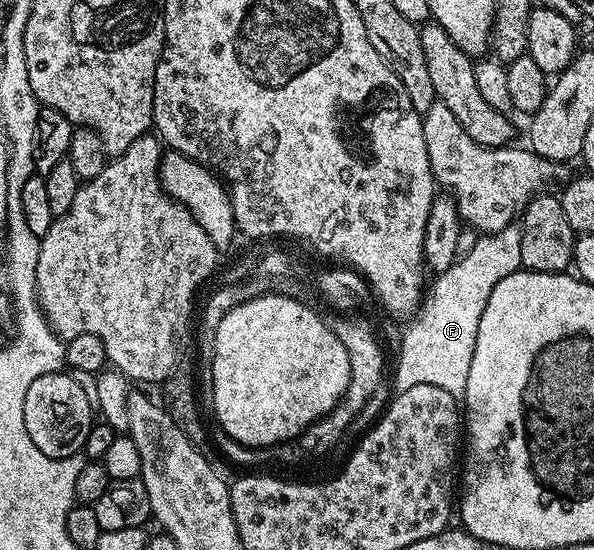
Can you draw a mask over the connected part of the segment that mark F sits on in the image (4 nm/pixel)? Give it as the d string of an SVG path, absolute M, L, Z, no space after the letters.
M511 224L498 233L477 238L467 254L465 251L445 272L435 277L431 296L429 293L418 314L408 324L411 325L402 338L394 374L397 391L432 384L456 399L465 397L480 317L496 284L521 269L519 225Z

